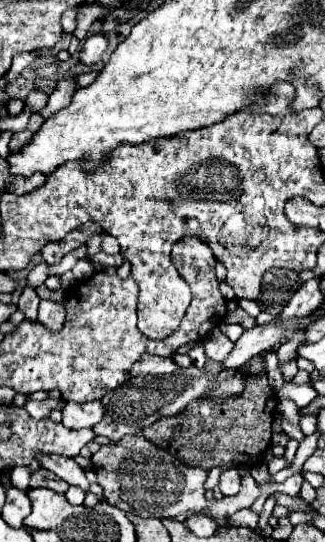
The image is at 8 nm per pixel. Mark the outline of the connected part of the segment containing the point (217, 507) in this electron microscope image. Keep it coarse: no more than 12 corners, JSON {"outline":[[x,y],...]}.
{"outline":[[144,435],[100,445],[92,465],[110,505],[138,517],[231,517],[260,497],[206,498],[208,471]]}

